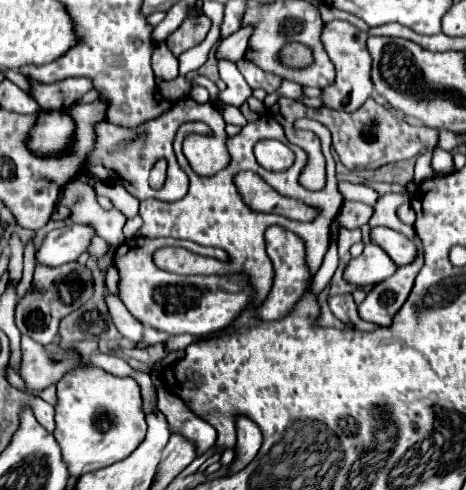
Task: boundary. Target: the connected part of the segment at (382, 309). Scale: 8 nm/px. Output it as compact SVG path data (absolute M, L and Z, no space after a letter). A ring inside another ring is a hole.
M418 245L418 255L412 263L400 267L390 279L386 279L384 283L374 285L364 303L358 307L360 317L366 321L372 321L380 327L390 327L394 315L400 311L400 307L404 305L404 301L408 299L414 279L422 267L424 259L422 259L422 247Z

